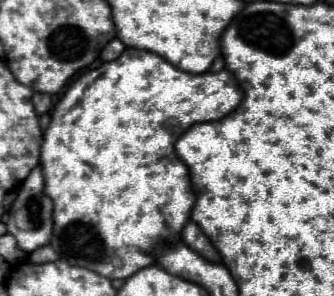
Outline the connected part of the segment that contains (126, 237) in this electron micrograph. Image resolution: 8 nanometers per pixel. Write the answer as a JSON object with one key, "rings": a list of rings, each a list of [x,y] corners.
{"rings":[[[125,49],[117,59],[103,63],[97,69],[91,69],[87,73],[83,73],[81,77],[77,77],[67,91],[63,93],[63,97],[59,99],[59,103],[55,105],[53,113],[51,113],[51,125],[43,135],[43,145],[41,145],[41,169],[43,169],[43,177],[45,177],[45,193],[53,199],[55,209],[53,209],[53,239],[51,239],[51,247],[61,255],[61,259],[65,259],[71,265],[79,265],[85,269],[91,269],[103,277],[109,279],[127,279],[133,273],[137,273],[137,269],[143,269],[145,265],[153,265],[153,257],[151,251],[155,249],[155,245],[159,241],[167,241],[167,243],[177,243],[183,225],[187,223],[189,215],[191,215],[191,207],[195,203],[195,193],[191,187],[191,177],[189,177],[189,169],[181,163],[181,159],[175,153],[175,141],[195,123],[203,123],[203,121],[217,121],[223,119],[225,115],[229,115],[233,109],[237,109],[237,105],[241,103],[241,87],[237,85],[237,81],[233,81],[233,75],[223,69],[219,73],[201,73],[201,75],[193,75],[193,73],[185,73],[177,67],[173,67],[171,63],[167,63],[163,57],[159,57],[157,53],[151,51],[143,51],[143,49]]]}

